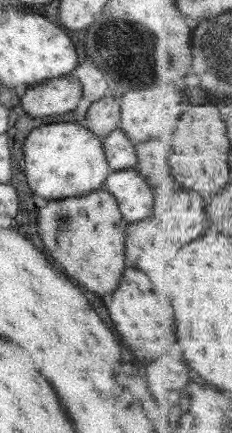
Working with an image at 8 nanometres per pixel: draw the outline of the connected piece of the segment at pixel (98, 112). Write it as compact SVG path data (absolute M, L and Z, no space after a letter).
M101 98L90 104L82 123L101 140L119 126L119 104L115 98Z

